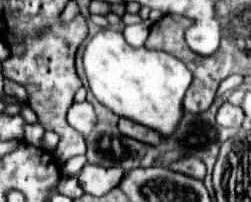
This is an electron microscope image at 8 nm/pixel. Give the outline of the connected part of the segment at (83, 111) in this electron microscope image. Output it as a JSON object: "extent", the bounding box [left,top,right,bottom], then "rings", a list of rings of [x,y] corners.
{"extent":[68,102,96,136],"rings":[[[74,102],[68,110],[68,122],[72,128],[76,128],[82,136],[88,136],[94,130],[96,112],[90,102]]]}

